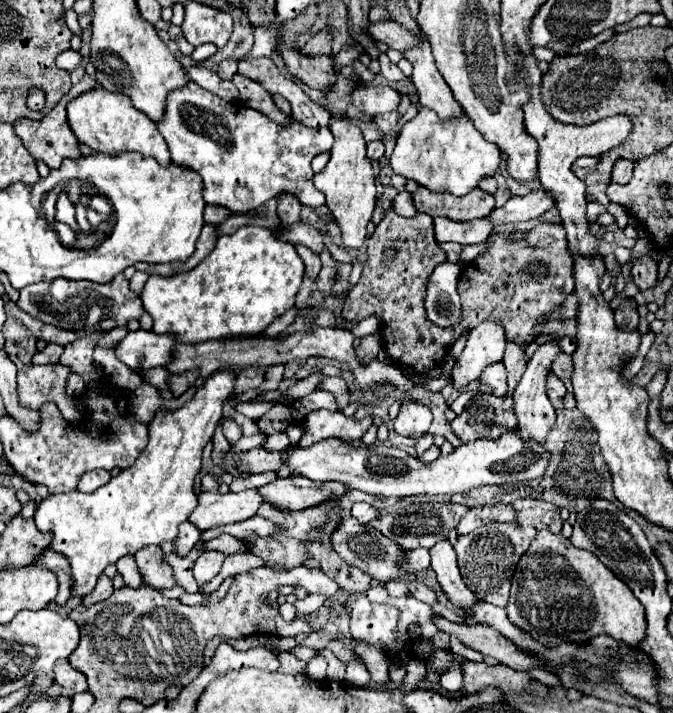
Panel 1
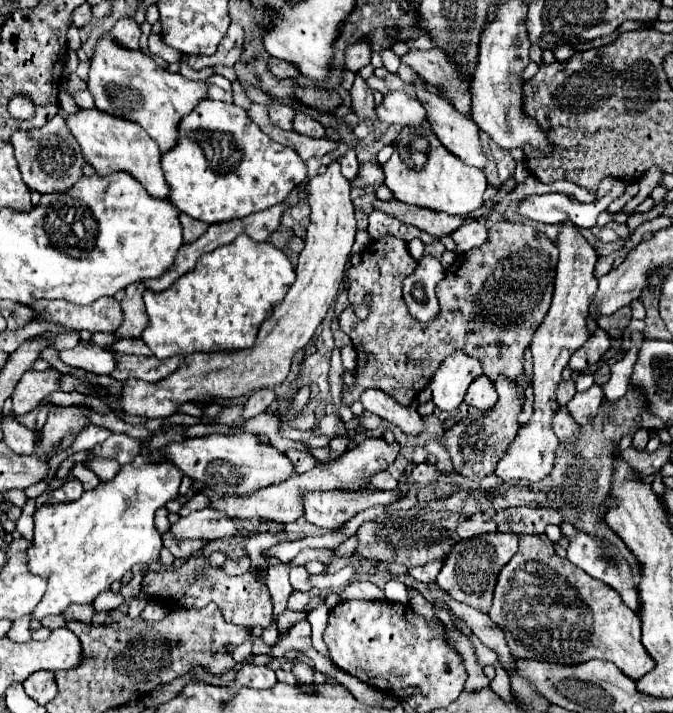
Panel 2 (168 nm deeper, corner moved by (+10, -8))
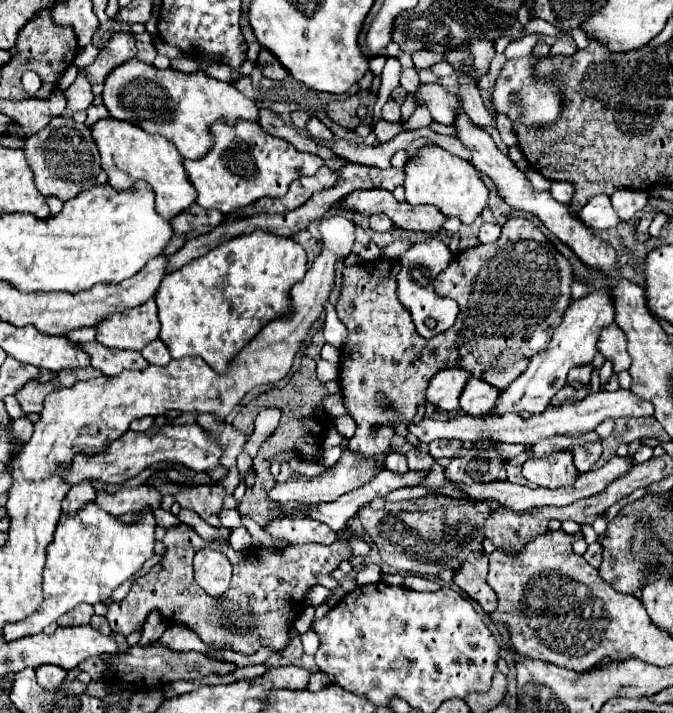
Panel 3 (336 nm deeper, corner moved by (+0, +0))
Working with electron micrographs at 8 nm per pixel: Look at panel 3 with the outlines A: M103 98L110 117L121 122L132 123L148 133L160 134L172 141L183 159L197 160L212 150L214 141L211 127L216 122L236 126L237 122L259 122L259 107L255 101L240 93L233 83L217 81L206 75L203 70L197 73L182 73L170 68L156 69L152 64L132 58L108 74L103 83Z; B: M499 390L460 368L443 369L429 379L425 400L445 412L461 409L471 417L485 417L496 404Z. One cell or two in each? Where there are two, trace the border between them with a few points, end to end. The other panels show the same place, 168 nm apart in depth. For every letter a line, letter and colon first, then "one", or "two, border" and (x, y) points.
A: one
B: two, border (470, 375), (459, 394), (459, 408)

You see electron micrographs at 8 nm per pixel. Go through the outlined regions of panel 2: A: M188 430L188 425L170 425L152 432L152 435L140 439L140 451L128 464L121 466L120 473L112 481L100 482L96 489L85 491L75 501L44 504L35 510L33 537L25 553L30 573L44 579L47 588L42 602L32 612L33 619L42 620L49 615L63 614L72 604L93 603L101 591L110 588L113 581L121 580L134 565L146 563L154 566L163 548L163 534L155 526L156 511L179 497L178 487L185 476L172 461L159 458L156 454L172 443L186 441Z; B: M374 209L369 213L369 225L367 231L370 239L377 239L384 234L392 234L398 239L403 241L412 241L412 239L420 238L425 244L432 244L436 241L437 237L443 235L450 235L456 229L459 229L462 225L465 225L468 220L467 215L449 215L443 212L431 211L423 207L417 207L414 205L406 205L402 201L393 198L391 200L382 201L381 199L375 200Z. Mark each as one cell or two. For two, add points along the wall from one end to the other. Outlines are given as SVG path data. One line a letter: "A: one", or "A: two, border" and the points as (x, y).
A: one
B: two, border (375, 208), (406, 223), (436, 237)

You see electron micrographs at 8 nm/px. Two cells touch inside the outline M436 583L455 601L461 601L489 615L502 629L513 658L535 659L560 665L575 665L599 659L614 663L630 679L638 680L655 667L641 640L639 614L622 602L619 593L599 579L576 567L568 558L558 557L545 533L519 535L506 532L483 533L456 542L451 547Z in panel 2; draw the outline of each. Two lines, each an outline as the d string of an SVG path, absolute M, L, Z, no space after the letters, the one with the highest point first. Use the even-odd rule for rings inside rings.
M491 532L474 538L459 539L446 556L436 583L442 590L446 590L455 601L461 601L487 614L493 605L498 575L518 552L520 537L521 535L515 533Z
M545 533L521 535L518 552L503 567L494 590L493 605L487 613L502 629L513 658L535 659L560 665L575 665L599 659L614 663L630 679L638 680L655 667L641 640L639 614L622 602L619 593L599 579L576 567L568 558L558 557Z

